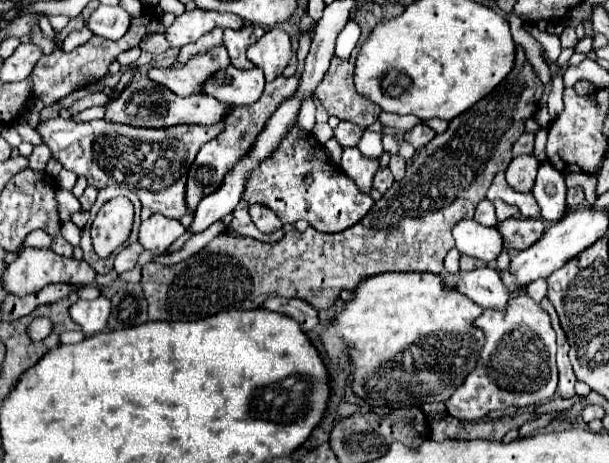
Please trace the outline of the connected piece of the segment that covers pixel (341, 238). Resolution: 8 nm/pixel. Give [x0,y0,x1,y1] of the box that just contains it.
[141,45,543,321]

